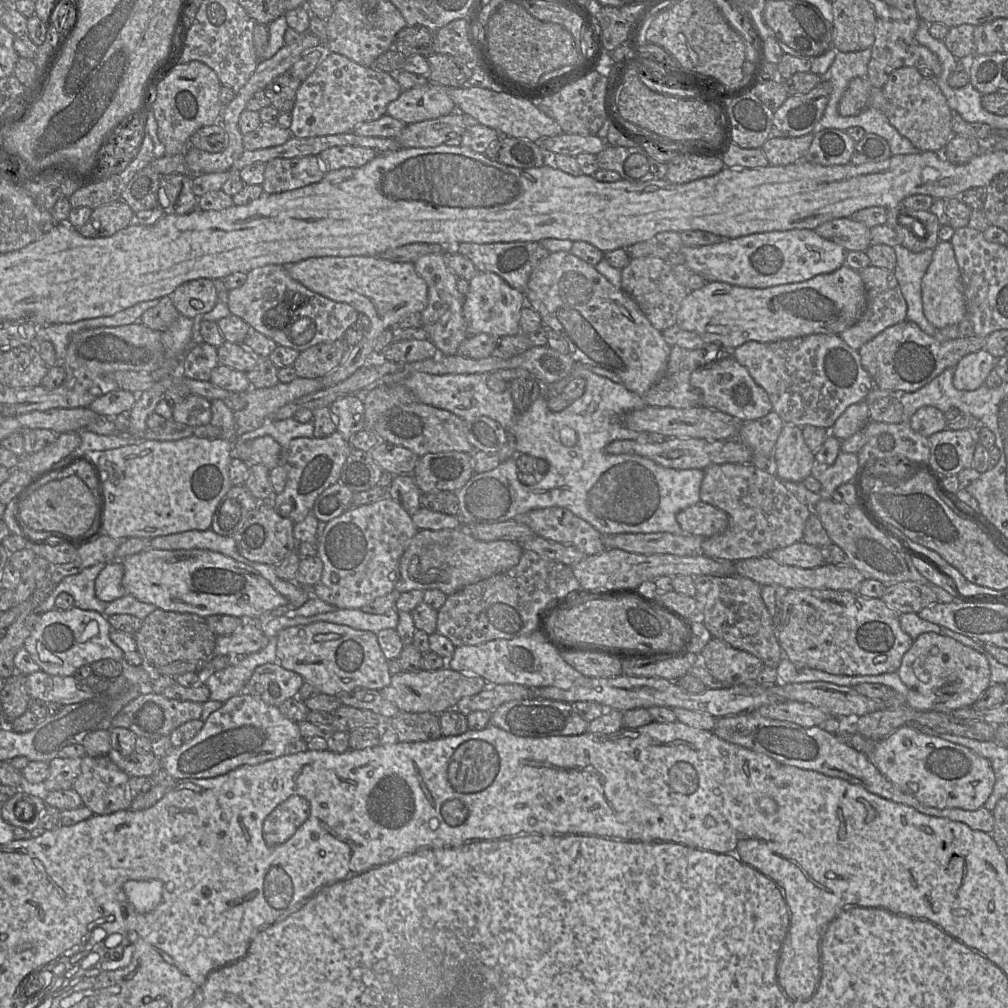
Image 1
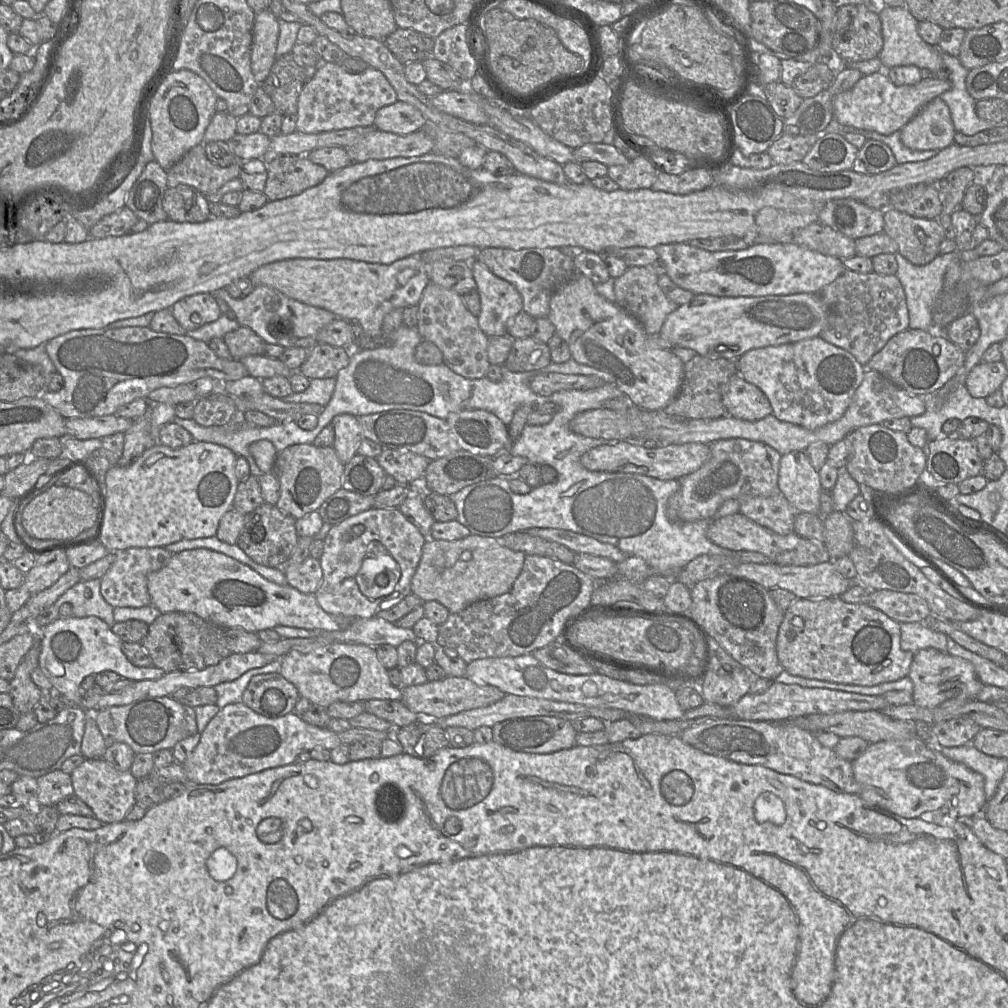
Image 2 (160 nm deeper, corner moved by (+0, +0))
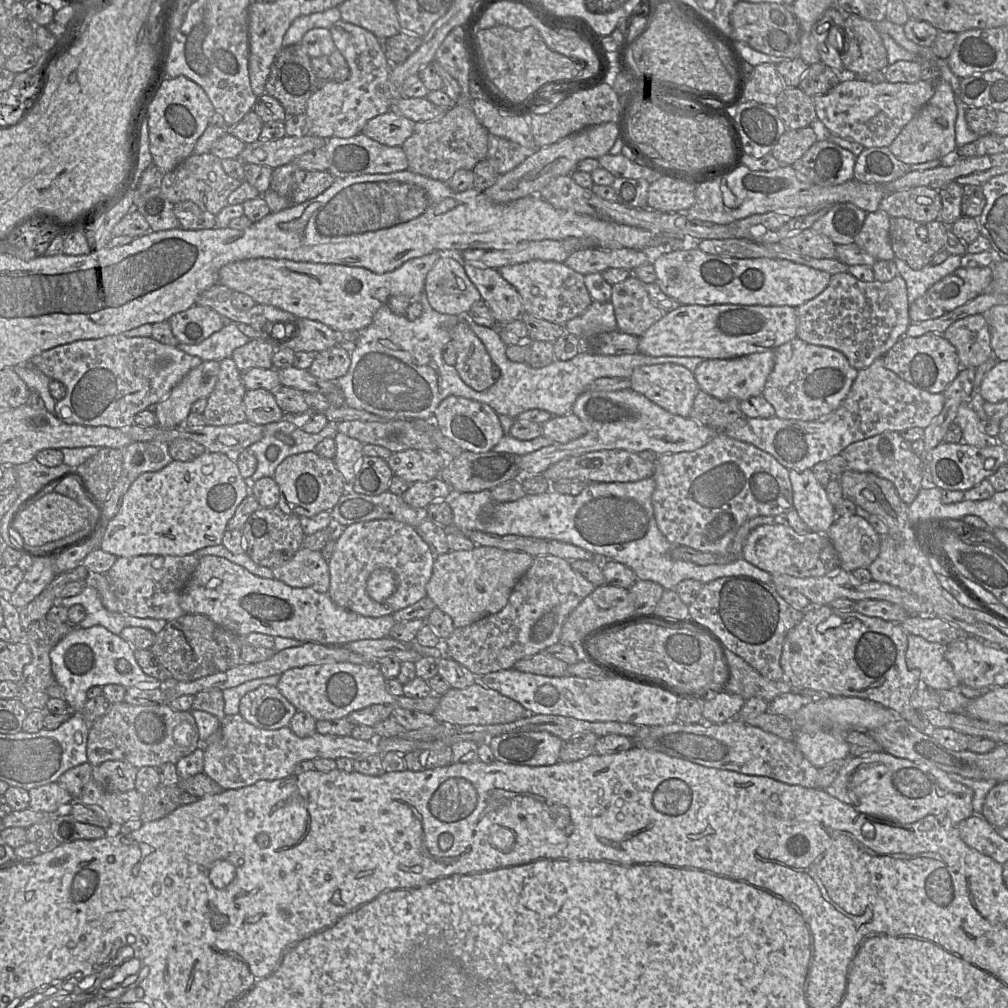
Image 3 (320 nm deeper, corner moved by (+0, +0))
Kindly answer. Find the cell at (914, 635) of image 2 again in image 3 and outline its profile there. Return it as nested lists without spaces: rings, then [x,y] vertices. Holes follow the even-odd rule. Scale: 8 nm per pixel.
[[[907,636],[906,665],[910,670],[920,671],[920,680],[926,688],[950,690],[960,685],[951,664],[944,656],[945,647],[921,636]]]

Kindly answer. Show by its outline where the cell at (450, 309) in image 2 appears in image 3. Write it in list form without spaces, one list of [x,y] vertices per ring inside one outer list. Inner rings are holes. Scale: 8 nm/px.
[[[463,319],[451,331],[450,342],[457,353],[455,368],[468,386],[476,391],[484,391],[495,382],[491,376],[494,363],[469,321]]]

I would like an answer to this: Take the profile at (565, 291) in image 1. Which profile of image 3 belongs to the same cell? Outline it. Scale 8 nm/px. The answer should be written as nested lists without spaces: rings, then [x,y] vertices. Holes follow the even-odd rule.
[[[674,363],[637,367],[634,369],[630,381],[631,390],[643,394],[667,412],[684,418],[689,418],[695,397],[699,392],[699,386],[696,382],[694,373],[686,367]]]

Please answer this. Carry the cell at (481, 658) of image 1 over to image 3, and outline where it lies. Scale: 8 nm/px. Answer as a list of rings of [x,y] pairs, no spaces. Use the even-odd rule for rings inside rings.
[[[514,668],[480,676],[481,684],[520,703],[530,714],[572,717],[588,722],[616,721],[638,726],[666,725],[677,721],[679,699],[657,687],[603,676],[549,677]]]

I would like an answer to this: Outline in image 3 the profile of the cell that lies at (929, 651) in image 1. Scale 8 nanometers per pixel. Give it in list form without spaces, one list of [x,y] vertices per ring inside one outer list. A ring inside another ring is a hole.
[[[883,751],[849,757],[826,791],[858,812],[901,824],[914,823],[928,815],[934,815],[943,825],[957,826],[974,814],[972,804],[974,792],[970,788],[953,781],[948,773],[935,766],[898,758]]]

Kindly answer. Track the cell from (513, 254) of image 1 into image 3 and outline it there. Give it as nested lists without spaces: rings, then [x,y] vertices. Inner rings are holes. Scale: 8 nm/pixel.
[[[533,260],[504,266],[498,271],[520,295],[523,312],[536,318],[564,326],[569,320],[582,315],[593,302],[584,275],[572,270],[564,262]]]

